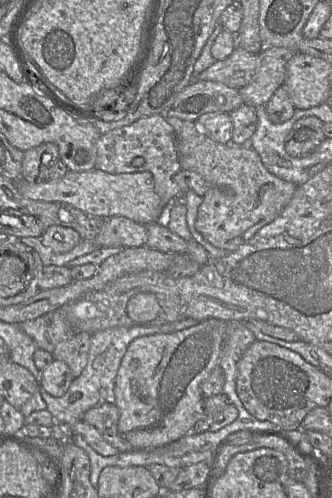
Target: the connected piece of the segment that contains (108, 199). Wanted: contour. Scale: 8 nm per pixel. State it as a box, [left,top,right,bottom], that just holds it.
[17,169,168,225]

